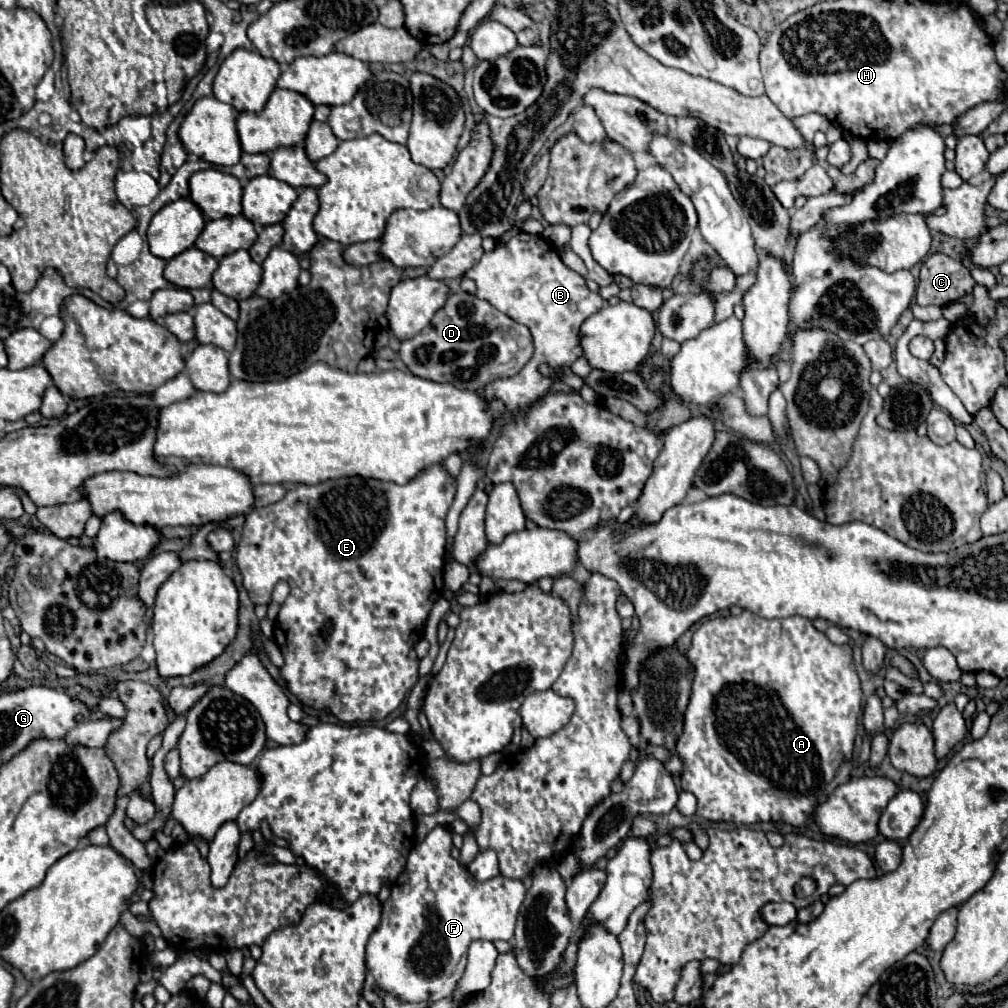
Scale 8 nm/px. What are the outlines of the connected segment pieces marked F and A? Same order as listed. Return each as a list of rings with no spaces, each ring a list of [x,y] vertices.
[[[436,825],[426,839],[408,855],[408,863],[392,885],[392,893],[382,905],[382,921],[366,945],[366,967],[376,977],[376,983],[386,993],[398,995],[406,1003],[438,1001],[450,997],[464,973],[468,961],[468,947],[472,941],[508,941],[514,935],[516,915],[526,895],[520,879],[504,879],[502,875],[488,881],[478,881],[468,875],[452,857],[452,831],[446,825]]]
[[[742,611],[740,615],[726,615],[726,617],[714,617],[700,625],[700,629],[692,637],[692,647],[686,651],[688,659],[694,663],[694,685],[692,685],[692,697],[684,715],[684,733],[678,741],[678,755],[684,761],[686,771],[682,771],[682,789],[692,791],[698,799],[698,815],[716,821],[716,823],[768,823],[768,821],[784,821],[788,825],[808,825],[808,813],[816,809],[816,805],[824,803],[826,797],[844,781],[848,779],[846,771],[840,771],[842,763],[848,763],[842,751],[852,751],[854,747],[854,735],[858,727],[858,715],[862,711],[862,691],[860,691],[860,679],[856,673],[852,647],[848,643],[834,645],[828,641],[828,637],[818,631],[810,619],[804,617],[790,617],[790,619],[764,619],[758,617],[752,611]]]

